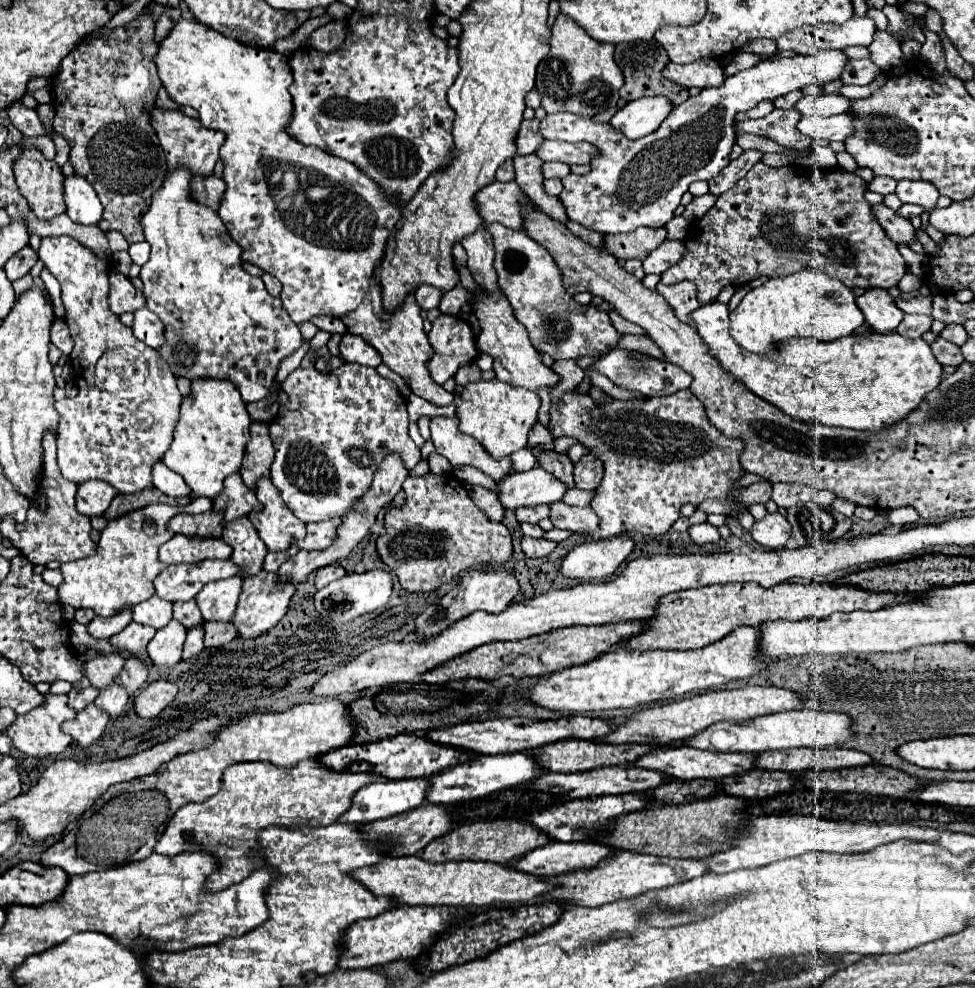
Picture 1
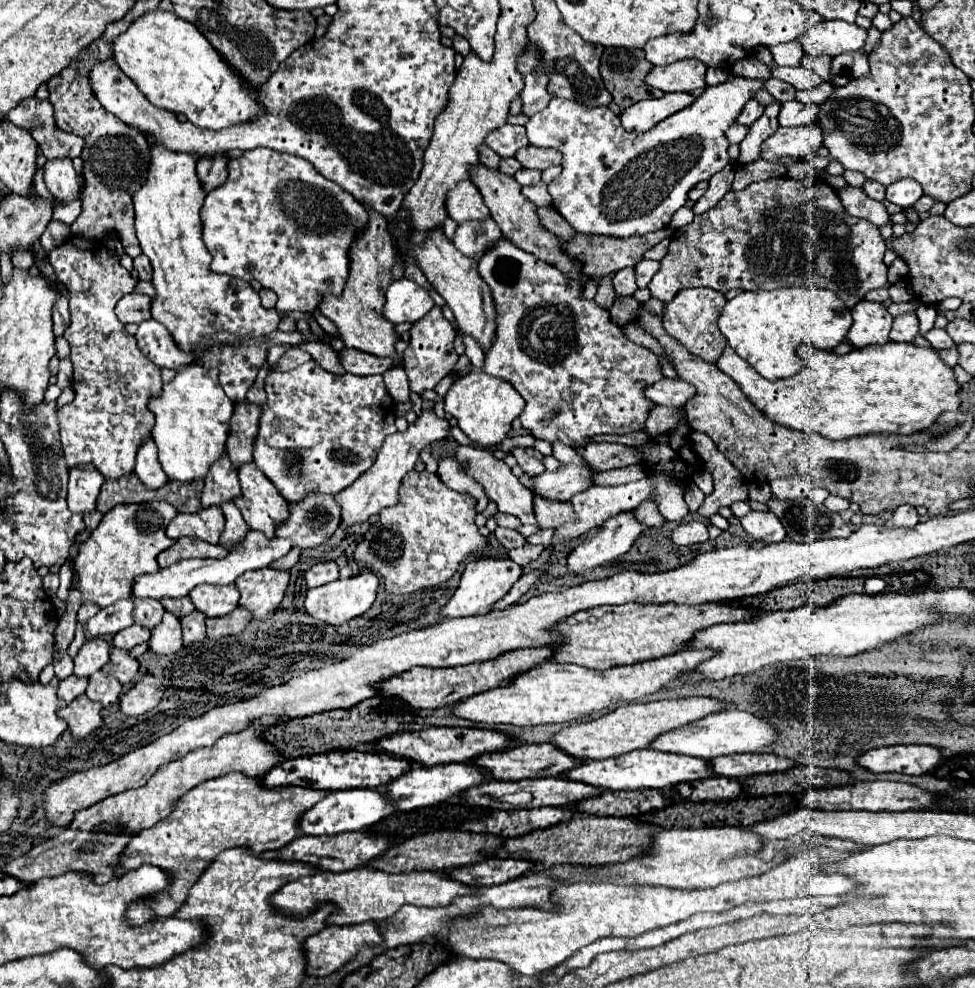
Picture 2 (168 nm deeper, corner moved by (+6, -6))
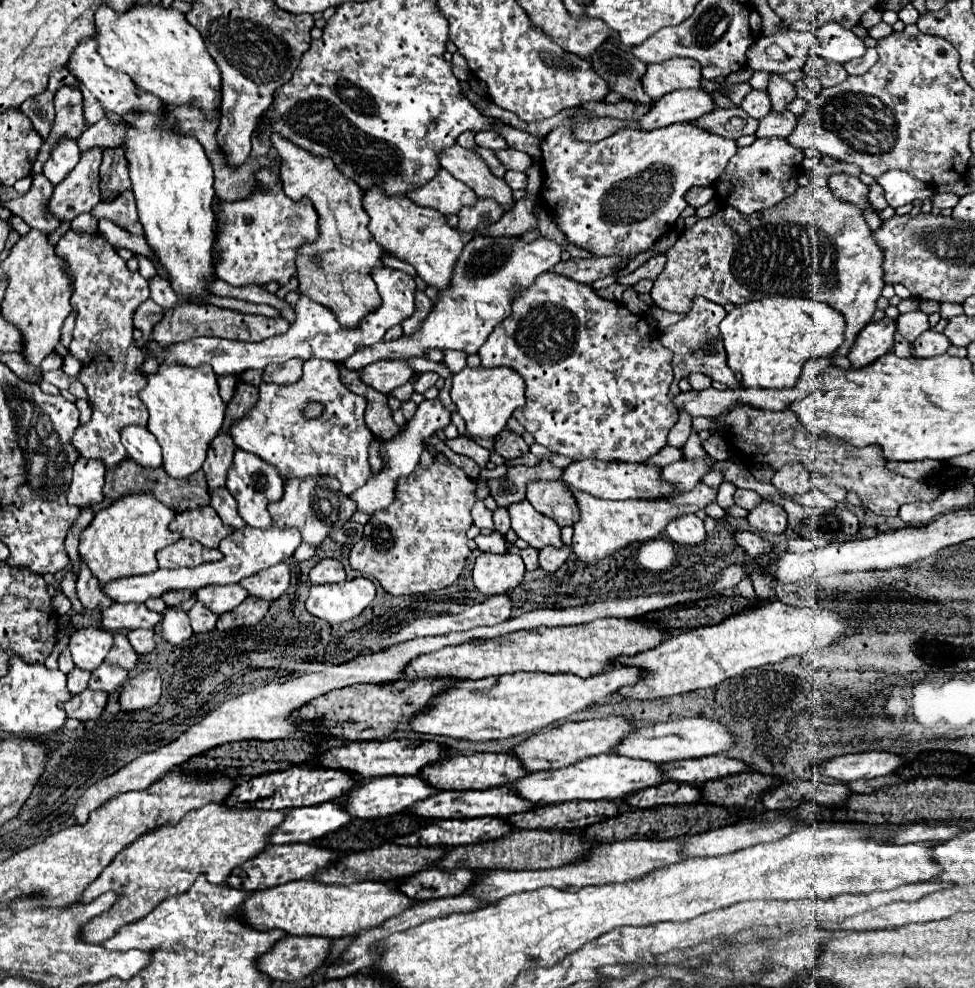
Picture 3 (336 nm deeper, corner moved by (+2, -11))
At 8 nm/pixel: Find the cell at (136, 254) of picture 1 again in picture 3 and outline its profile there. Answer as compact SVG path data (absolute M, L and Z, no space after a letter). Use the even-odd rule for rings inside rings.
M154 277L154 279L150 281L150 293L152 293L152 301L156 301L156 303L158 303L160 307L164 307L164 309L174 309L174 307L180 303L178 297L174 295L170 283L166 283L166 281L160 279L160 277Z

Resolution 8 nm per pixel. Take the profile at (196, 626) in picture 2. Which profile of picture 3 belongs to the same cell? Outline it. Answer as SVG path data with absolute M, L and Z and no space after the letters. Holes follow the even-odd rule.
M196 603L190 611L190 621L192 621L192 629L194 633L204 633L204 631L212 631L214 625L216 625L216 615L208 609L208 607L202 607L202 603Z

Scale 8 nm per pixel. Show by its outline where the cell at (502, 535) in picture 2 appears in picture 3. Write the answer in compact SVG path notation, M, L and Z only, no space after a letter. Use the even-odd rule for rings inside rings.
M502 533L478 535L474 541L480 551L490 551L490 553L504 553L506 551L506 539Z

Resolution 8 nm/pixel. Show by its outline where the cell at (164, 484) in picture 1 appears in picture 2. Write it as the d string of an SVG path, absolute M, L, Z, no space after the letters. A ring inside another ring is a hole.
M146 440L136 456L136 468L134 472L138 474L138 478L142 480L142 484L146 484L146 488L150 490L158 490L162 486L166 486L168 476L164 474L158 456L156 456L156 444L152 440Z

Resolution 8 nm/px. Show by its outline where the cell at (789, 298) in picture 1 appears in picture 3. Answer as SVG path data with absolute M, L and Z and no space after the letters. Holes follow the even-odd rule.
M768 297L768 299L760 299L760 301L748 301L748 303L742 303L742 305L736 305L720 323L720 333L722 333L722 339L724 339L724 347L726 347L726 353L728 353L728 367L734 371L734 373L740 373L742 375L742 385L744 387L764 387L764 389L790 389L796 385L806 361L810 357L818 358L830 355L842 345L844 342L844 330L845 320L841 313L838 313L835 309L830 309L828 305L824 303L818 303L814 299L808 299L808 297Z

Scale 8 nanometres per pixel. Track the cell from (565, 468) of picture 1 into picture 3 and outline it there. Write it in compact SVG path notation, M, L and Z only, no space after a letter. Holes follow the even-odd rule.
M504 429L494 437L494 451L500 453L504 459L516 459L522 453L528 453L528 445L518 433Z

